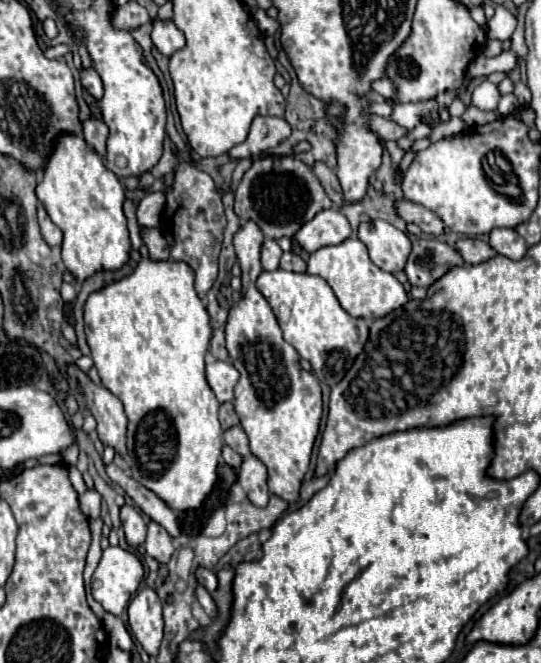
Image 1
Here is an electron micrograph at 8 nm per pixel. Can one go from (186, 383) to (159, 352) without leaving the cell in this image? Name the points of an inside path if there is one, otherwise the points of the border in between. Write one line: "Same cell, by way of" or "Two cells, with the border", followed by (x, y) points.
Same cell, by way of (176, 362)

